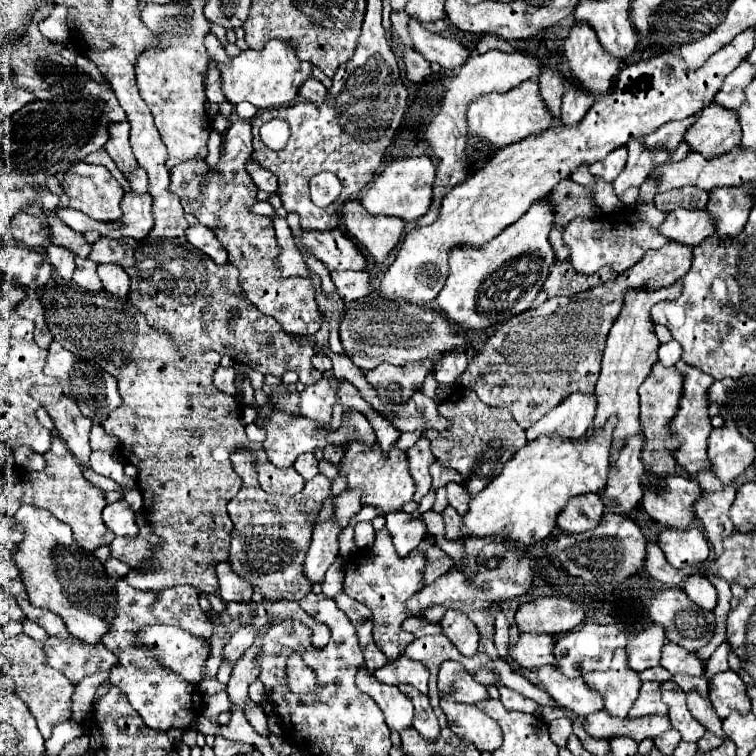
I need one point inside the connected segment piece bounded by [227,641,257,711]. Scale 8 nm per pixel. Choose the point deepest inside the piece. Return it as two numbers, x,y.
244,673

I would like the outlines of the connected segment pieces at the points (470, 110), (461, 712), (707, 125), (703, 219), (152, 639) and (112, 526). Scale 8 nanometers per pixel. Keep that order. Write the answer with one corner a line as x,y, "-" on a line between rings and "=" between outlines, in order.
527,79
521,85
517,85
511,91
507,91
505,95
487,95
487,97
475,99
473,105
467,107
467,133
473,135
481,145
487,143
489,147
501,149
505,145
511,145
511,143
517,143
521,139
527,139
529,135
539,135
539,133
547,131
551,127
551,119
553,117
549,115
549,111
545,109
543,99
539,97
539,83
533,81
533,79
=
441,699
441,709
447,715
451,731
461,739
471,741
479,751
495,751
501,747
499,725
475,705
=
711,103
707,109
695,115
695,123
685,131
683,141
703,157
713,159
727,153
729,149
735,149
739,145
739,137
741,133
735,111
=
675,209
667,213
665,221
659,227
659,233
669,241
677,241
689,247
701,245
707,237
713,235
713,219
705,211
=
147,625
139,631
135,645
143,645
145,649
149,649
153,653
153,657
165,665
167,669
179,673
179,677
183,677
185,681
197,685
203,681
203,671
205,671
205,661
209,657
207,651
207,641
203,641
201,637
195,637
179,627
169,627
169,625
=
123,499
103,509
103,521
107,529
115,533
115,537
135,537
135,533
139,533
139,527
135,523
135,513

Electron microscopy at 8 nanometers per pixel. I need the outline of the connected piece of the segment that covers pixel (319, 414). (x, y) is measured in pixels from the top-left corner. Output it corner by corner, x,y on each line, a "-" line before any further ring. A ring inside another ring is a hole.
321,379
315,385
305,387
303,393
299,393
299,415
307,417
321,427
325,427
331,419
331,407
337,397
337,381
335,379

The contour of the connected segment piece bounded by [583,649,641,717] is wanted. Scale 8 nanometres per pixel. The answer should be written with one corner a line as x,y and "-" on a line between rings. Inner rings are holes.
617,649
613,653
613,661
607,671
591,671
585,673
583,679
603,697
605,711
613,717
627,717
641,687
639,675
627,667
625,649

